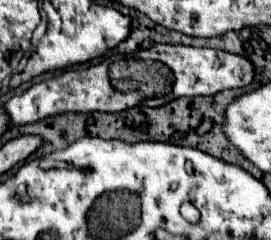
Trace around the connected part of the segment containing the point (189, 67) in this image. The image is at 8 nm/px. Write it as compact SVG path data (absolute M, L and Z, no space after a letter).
M159 43L151 49L137 51L133 53L137 59L153 59L165 63L173 75L175 75L175 87L167 97L161 97L159 101L167 103L179 97L197 97L197 95L213 95L223 89L233 89L233 87L245 87L253 81L253 65L249 59L241 55L233 55L221 49L209 49L209 47L189 47L189 45L169 45L169 43Z

